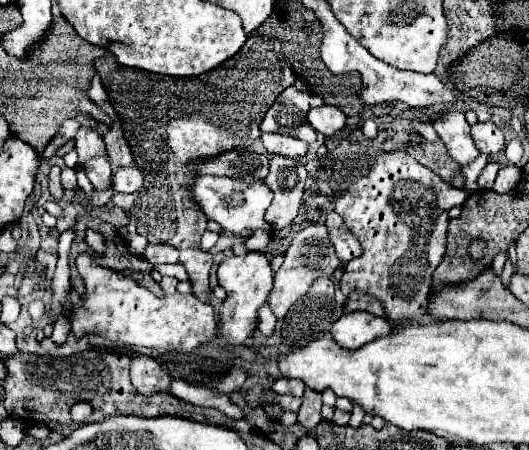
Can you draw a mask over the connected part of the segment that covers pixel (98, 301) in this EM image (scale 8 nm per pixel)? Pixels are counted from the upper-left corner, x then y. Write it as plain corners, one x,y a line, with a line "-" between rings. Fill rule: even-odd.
81,254
75,261
79,265
79,273
85,279
87,285
87,295
79,303
79,309
73,311
71,327
77,337
81,335
101,335
111,341
115,341
121,347
137,347
137,349
165,349
165,351
181,351
181,353
191,353
195,347
201,343
207,343
213,333
215,333
215,311
209,303
203,303
201,299
195,299
195,295
165,295
157,297
149,289
137,285
133,279
119,275
117,271
109,267
101,267
95,263
93,255

